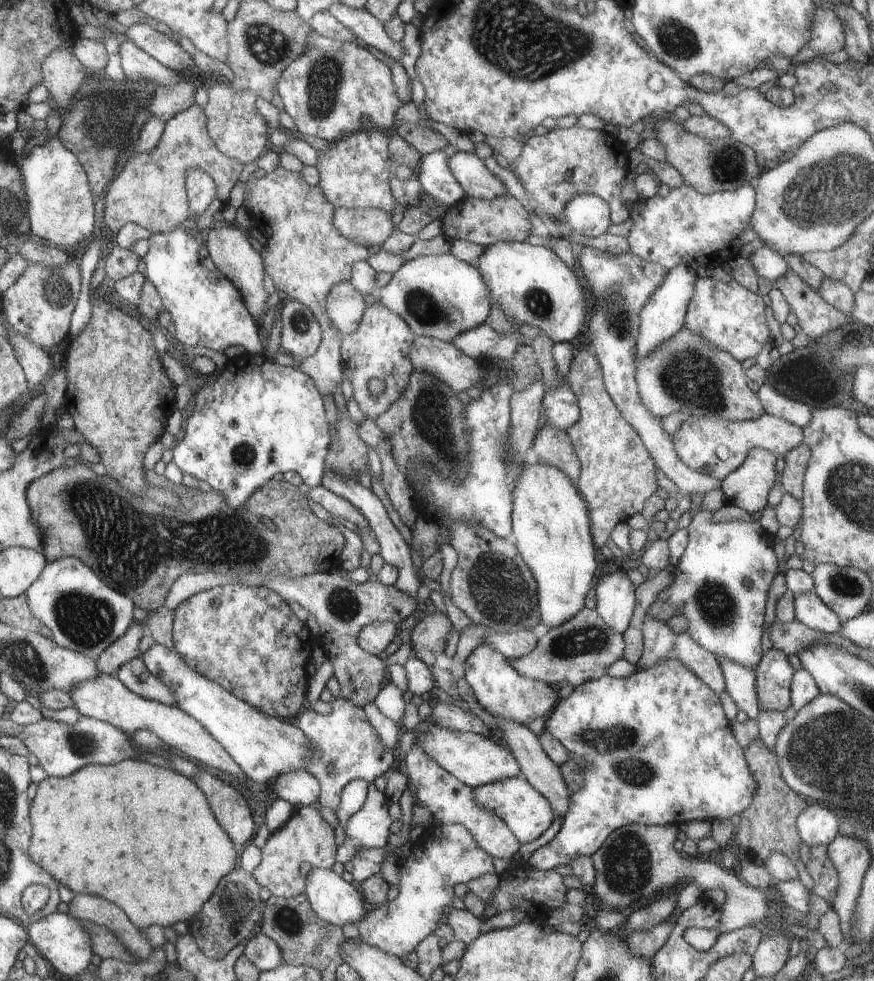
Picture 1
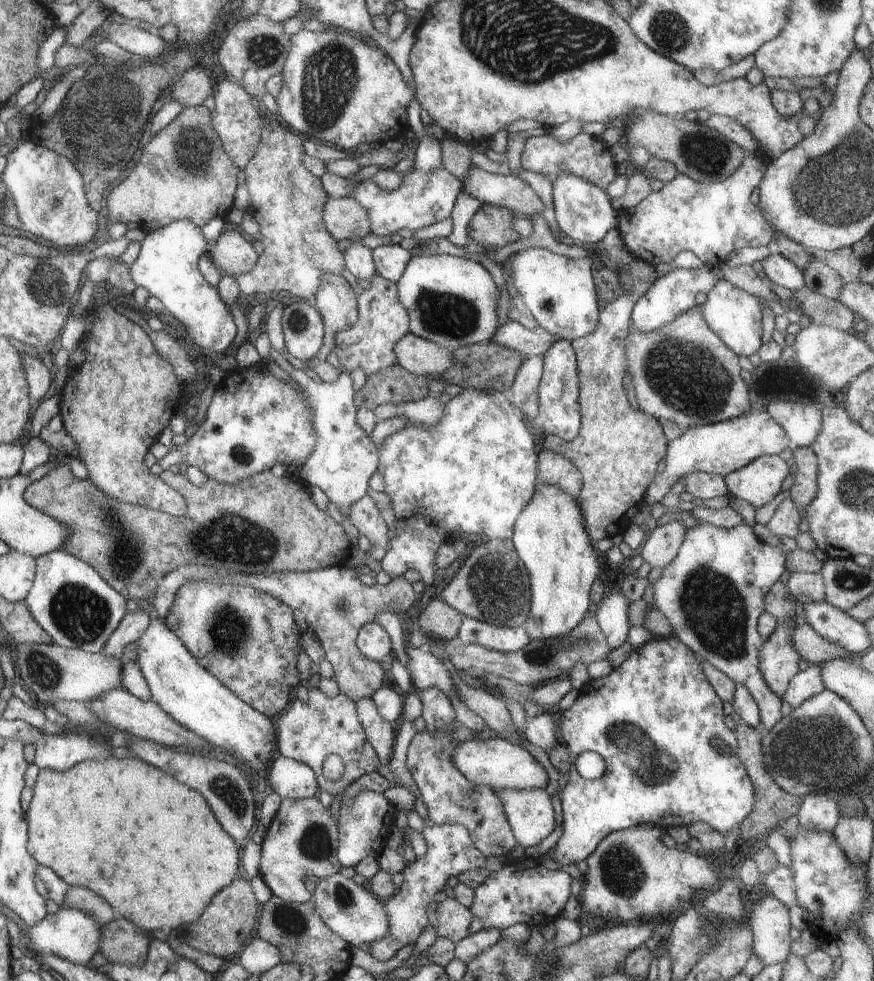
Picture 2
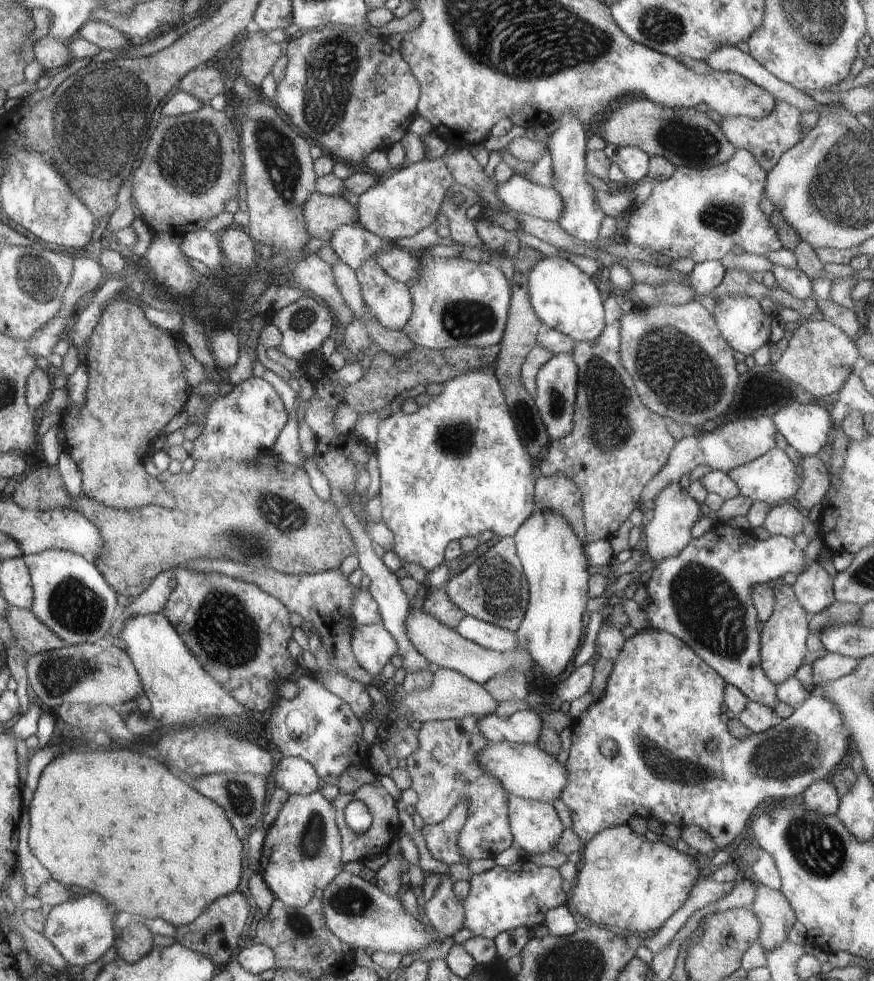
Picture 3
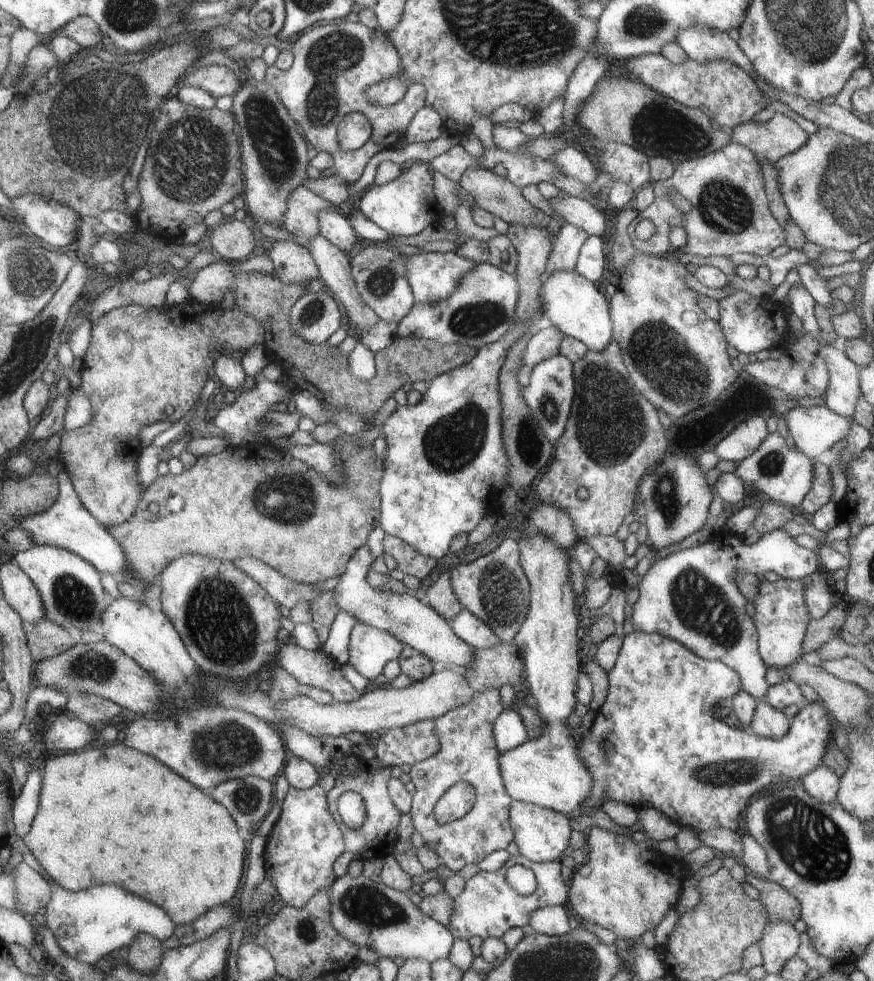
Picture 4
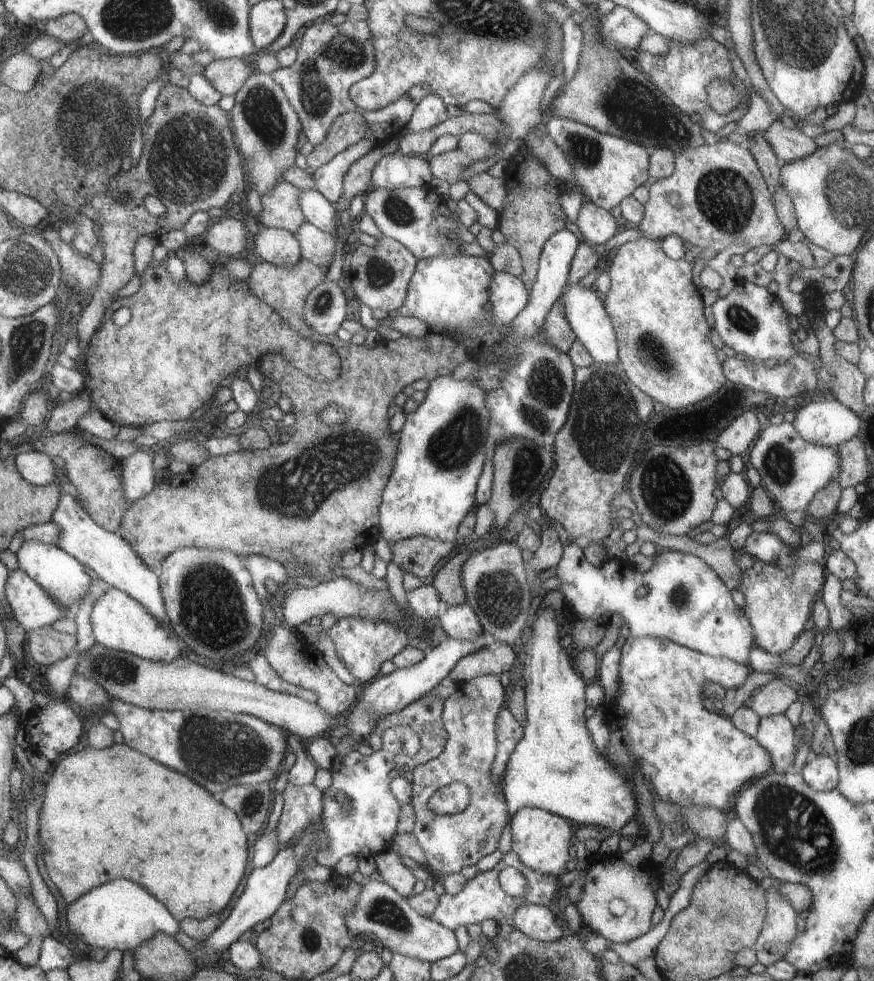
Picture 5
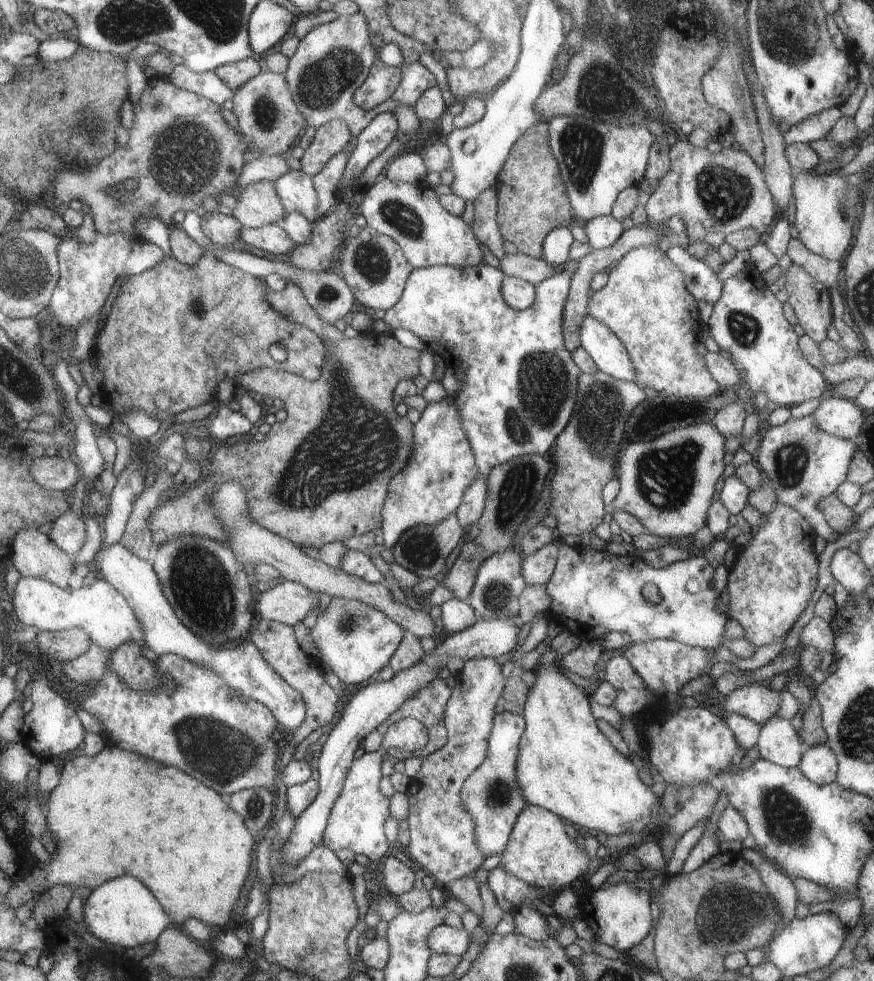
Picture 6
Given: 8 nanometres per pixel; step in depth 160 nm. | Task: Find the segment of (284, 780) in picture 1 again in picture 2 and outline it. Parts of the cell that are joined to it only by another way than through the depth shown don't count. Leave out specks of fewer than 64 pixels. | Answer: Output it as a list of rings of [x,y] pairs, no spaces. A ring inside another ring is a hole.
[[[278,756],[268,774],[274,793],[283,799],[311,799],[317,796],[319,784],[315,772],[307,764]]]

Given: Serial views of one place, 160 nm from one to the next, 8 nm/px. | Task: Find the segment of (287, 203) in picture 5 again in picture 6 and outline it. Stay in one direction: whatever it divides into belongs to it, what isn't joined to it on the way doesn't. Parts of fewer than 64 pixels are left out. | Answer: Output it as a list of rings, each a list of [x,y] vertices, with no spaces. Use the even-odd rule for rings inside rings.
[[[263,180],[247,184],[238,195],[233,217],[244,227],[277,224],[288,214],[273,182]]]

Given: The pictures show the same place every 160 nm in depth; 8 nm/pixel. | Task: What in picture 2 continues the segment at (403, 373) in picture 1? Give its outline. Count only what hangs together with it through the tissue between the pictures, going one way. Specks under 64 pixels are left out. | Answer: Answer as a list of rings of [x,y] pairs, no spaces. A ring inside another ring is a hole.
[[[378,274],[370,278],[366,289],[356,292],[356,298],[359,319],[347,331],[340,331],[336,335],[333,352],[338,356],[342,371],[351,373],[360,368],[368,378],[384,369],[398,366],[395,345],[410,333],[409,312],[398,298],[397,283]]]

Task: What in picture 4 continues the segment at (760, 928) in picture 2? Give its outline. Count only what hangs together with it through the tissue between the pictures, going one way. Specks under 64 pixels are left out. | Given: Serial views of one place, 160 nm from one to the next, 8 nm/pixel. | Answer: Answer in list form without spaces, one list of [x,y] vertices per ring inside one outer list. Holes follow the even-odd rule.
[[[748,874],[746,882],[756,887],[760,892],[760,901],[766,906],[769,915],[769,924],[784,921],[794,924],[800,919],[801,906],[798,899],[788,889],[774,881],[763,879],[760,876]]]

